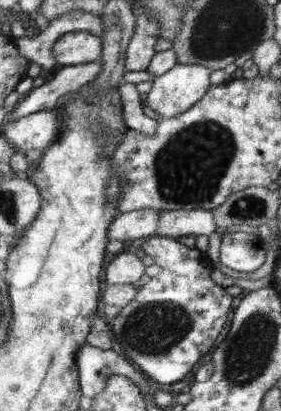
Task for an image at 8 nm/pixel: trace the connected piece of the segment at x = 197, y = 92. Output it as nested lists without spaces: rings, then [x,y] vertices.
[[[180,65],[155,77],[153,86],[146,95],[149,112],[163,119],[184,113],[206,95],[211,86],[210,73],[204,65]]]

